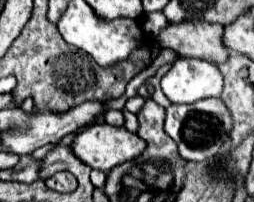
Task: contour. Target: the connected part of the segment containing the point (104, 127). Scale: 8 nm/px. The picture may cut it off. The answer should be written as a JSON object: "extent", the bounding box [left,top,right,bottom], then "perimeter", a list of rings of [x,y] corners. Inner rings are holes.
{"extent":[72,123,146,171],"perimeter":[[[108,123],[92,125],[76,135],[72,151],[80,161],[94,169],[110,171],[128,159],[136,159],[146,149],[146,141],[126,127],[112,127]]]}

